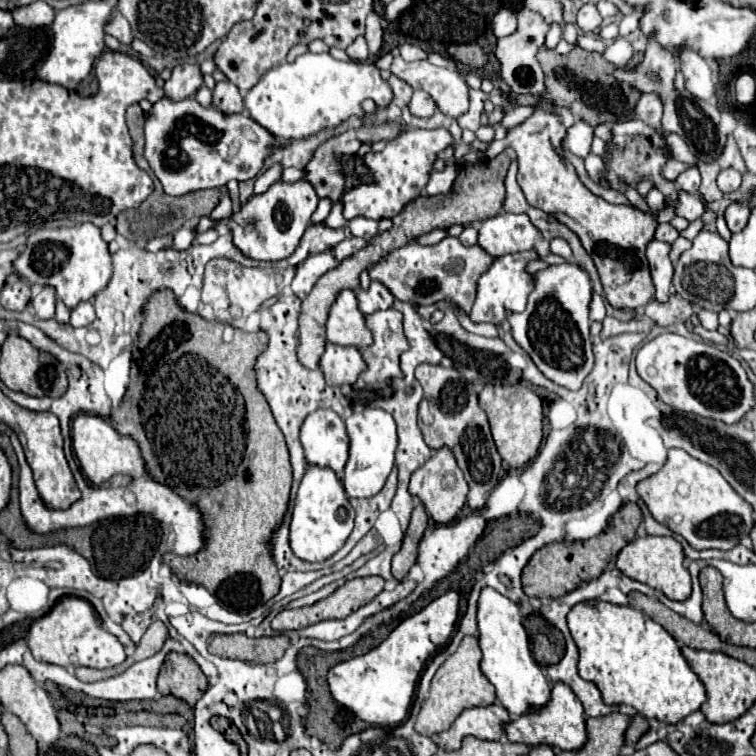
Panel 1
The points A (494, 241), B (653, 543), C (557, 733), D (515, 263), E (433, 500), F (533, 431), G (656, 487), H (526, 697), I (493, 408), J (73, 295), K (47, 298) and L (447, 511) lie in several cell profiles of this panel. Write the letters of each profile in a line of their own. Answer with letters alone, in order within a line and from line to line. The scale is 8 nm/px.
A
B
C
D
E L
F I
G
H
J
K

